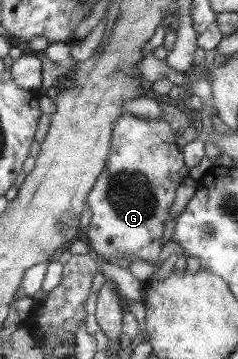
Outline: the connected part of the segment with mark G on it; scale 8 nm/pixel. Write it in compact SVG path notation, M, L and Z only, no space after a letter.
M122 113L114 122L111 132L111 148L104 170L96 178L96 184L87 196L90 223L86 227L86 240L91 253L107 261L114 256L134 256L140 260L154 262L160 254L164 222L168 220L168 208L174 200L174 190L186 176L186 166L182 164L180 148L174 146L171 125L163 120L143 121Z

